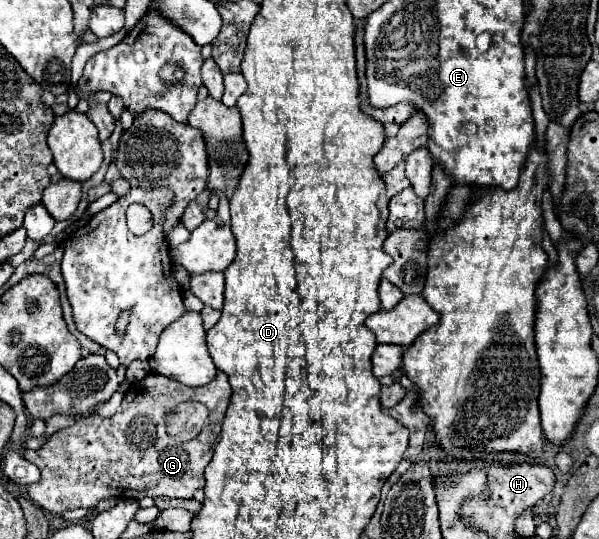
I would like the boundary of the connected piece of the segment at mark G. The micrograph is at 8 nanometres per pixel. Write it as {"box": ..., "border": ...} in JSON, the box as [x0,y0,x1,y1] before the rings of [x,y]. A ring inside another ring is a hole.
{"box":[25,372,231,516],"border":[[[151,372],[143,380],[139,380],[123,396],[123,402],[121,402],[121,406],[113,418],[85,416],[77,424],[55,432],[45,442],[43,448],[27,450],[27,454],[25,454],[27,460],[33,462],[41,470],[41,480],[27,488],[27,496],[53,516],[61,516],[63,512],[77,510],[77,508],[95,510],[95,506],[101,500],[107,500],[111,496],[115,496],[115,498],[137,498],[137,500],[145,498],[145,496],[151,496],[151,498],[157,498],[157,496],[193,498],[193,492],[197,488],[205,486],[203,470],[213,456],[215,440],[219,436],[219,424],[223,422],[225,410],[229,406],[229,398],[231,398],[231,386],[229,386],[225,372],[217,372],[217,376],[207,386],[201,386],[201,388],[189,388],[185,384],[179,384],[177,380],[171,380],[167,376]],[[193,400],[207,406],[211,426],[209,426],[209,430],[205,430],[203,436],[197,436],[189,442],[175,442],[165,430],[167,414],[171,414],[181,402],[193,402]]]}

